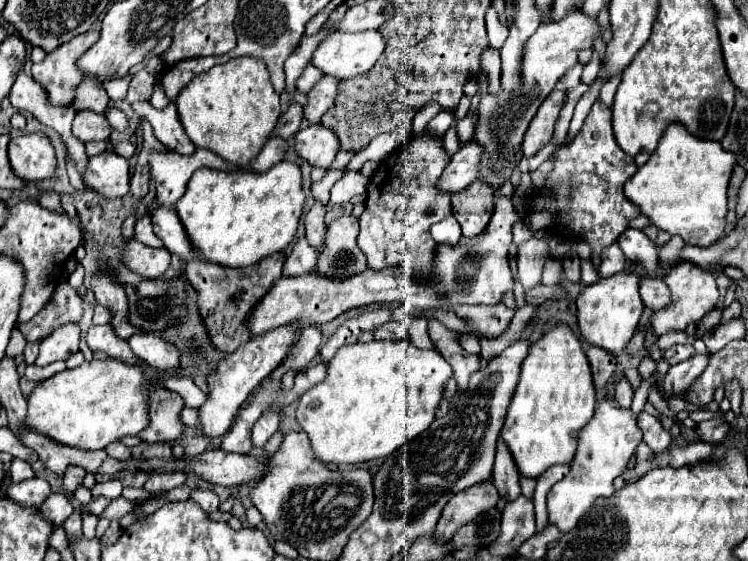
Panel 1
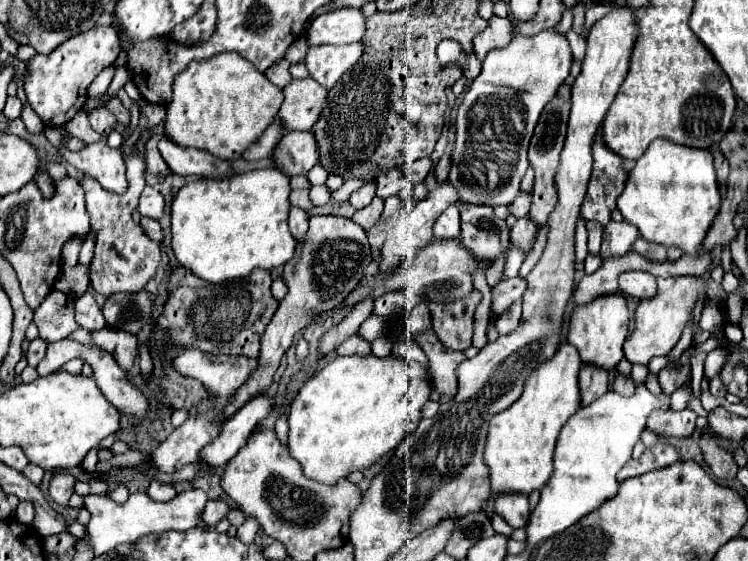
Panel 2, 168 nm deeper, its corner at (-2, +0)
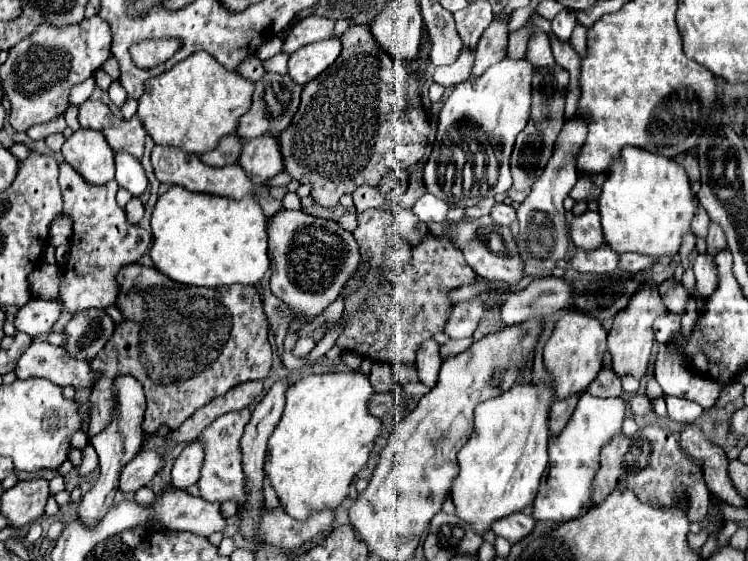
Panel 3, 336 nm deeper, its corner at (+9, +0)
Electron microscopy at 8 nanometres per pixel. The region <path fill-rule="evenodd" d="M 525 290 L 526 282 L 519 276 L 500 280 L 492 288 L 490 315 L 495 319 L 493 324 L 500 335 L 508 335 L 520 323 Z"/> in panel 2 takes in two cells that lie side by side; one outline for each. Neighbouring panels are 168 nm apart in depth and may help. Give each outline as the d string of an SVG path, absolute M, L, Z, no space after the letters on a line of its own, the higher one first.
M516 276L515 278L506 278L500 280L494 288L492 288L492 306L490 306L490 315L492 318L499 317L501 313L509 310L509 307L515 301L522 300L524 291L526 290L526 282L524 278Z
M522 300L515 301L515 303L509 307L509 310L506 310L506 312L501 313L499 317L495 318L493 324L500 335L508 335L509 332L516 330L517 324L519 324L521 320L522 308Z

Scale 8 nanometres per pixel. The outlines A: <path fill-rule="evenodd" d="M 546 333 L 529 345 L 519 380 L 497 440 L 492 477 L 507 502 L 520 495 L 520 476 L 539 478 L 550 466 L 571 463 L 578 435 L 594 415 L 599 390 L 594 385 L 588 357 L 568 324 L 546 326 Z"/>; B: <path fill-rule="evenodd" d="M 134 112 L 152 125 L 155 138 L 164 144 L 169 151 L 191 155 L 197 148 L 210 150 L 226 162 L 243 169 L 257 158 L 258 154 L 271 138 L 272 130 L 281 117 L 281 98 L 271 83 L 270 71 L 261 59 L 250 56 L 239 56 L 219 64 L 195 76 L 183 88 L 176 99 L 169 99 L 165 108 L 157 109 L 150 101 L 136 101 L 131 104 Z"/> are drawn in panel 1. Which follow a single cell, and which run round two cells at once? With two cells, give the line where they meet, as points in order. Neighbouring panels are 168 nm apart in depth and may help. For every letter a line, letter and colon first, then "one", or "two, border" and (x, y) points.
A: two, border (500, 436), (513, 457), (517, 471), (521, 475)
B: two, border (175, 99), (175, 108), (181, 126), (187, 137), (197, 147)

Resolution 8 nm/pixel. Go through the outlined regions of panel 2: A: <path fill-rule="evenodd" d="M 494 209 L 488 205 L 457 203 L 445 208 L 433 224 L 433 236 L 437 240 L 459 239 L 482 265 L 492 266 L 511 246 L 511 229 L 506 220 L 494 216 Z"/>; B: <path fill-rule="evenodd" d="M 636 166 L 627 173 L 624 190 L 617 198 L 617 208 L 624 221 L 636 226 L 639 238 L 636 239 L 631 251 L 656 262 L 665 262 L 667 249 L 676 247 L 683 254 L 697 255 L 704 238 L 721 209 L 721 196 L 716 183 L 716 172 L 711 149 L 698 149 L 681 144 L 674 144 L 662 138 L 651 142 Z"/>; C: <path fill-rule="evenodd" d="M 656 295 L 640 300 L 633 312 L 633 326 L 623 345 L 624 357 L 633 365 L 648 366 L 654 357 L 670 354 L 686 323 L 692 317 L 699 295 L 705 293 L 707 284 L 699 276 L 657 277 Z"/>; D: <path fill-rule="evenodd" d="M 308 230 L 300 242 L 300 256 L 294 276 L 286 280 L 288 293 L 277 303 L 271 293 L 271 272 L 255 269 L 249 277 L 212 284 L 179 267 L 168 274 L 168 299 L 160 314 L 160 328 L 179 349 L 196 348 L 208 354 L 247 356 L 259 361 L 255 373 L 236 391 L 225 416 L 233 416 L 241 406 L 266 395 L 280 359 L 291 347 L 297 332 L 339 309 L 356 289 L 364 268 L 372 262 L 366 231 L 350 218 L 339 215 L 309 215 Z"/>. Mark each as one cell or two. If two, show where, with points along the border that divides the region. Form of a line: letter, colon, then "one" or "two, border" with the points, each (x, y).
A: two, border (457, 204), (460, 216), (459, 238)
B: two, border (639, 237), (641, 236), (650, 242), (660, 243), (667, 248)
C: one
D: two, border (278, 303), (260, 338), (258, 359)

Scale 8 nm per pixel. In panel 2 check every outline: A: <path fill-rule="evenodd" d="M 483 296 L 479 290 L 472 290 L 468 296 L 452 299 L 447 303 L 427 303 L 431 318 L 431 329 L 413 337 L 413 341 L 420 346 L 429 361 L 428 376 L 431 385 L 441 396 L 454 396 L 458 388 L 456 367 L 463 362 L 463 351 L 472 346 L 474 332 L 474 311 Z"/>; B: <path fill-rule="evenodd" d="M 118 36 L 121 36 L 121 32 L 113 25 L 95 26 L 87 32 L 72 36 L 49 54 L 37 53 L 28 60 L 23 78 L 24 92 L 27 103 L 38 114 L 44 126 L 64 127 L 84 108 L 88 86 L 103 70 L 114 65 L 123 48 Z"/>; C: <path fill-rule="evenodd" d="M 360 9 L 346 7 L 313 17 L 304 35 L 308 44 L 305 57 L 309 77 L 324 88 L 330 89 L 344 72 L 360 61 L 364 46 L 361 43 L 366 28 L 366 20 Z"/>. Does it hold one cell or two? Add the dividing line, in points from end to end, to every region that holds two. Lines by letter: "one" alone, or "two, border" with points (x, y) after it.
A: two, border (432, 328), (435, 336), (446, 347), (462, 351)
B: one
C: two, border (360, 42), (321, 44), (308, 47)

